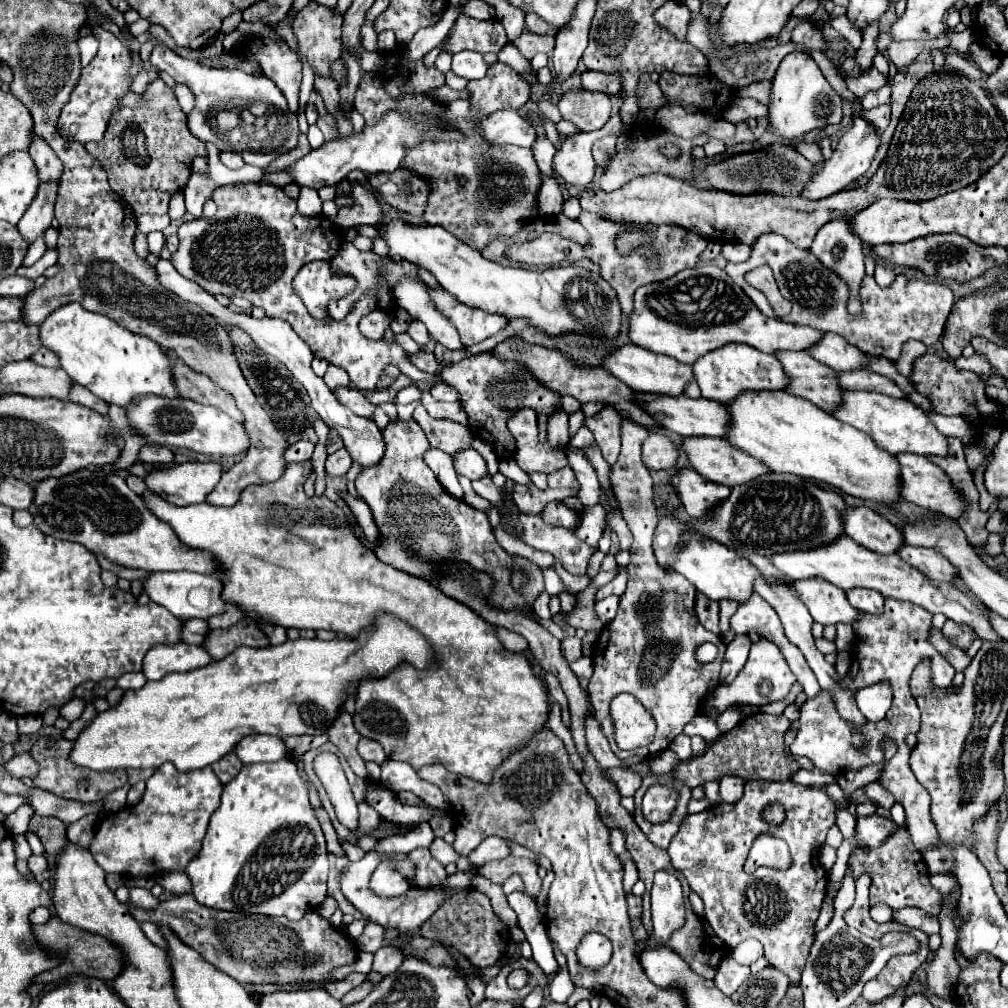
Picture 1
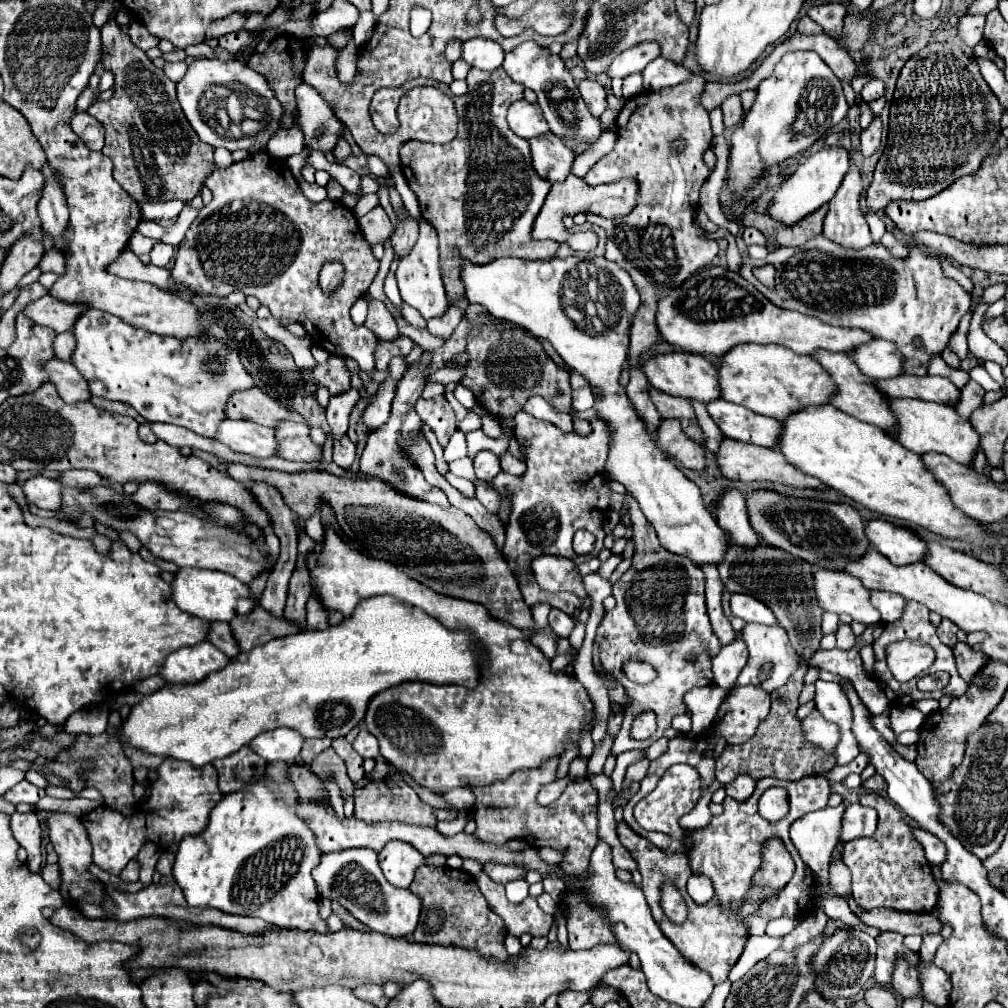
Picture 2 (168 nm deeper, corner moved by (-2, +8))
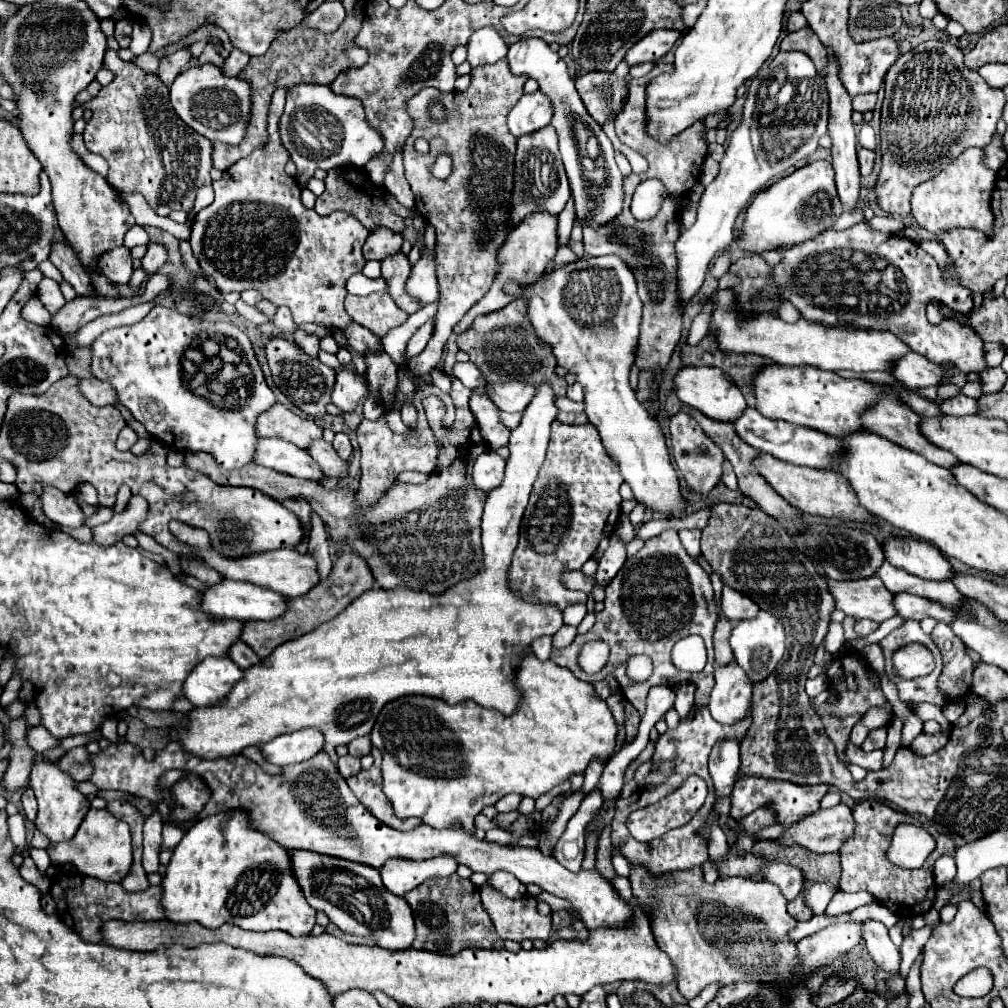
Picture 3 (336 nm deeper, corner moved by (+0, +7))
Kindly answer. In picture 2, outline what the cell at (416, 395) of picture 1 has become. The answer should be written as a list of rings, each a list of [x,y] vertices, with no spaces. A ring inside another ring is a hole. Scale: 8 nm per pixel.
[[[445,365],[439,371],[435,371],[433,375],[429,375],[427,383],[439,381],[439,383],[445,383],[447,385],[447,383],[453,383],[453,381],[461,381],[461,377],[463,377],[463,369],[453,367],[453,365]]]

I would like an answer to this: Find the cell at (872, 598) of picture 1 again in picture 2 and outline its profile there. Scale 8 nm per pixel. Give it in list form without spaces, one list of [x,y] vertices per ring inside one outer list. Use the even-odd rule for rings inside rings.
[[[871,591],[871,603],[873,603],[873,607],[877,607],[877,611],[881,613],[881,619],[885,623],[897,621],[907,605],[905,597],[897,595],[897,593],[885,593],[885,591]]]

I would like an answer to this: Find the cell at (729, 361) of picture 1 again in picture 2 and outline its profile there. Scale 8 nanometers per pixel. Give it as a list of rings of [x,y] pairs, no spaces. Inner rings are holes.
[[[737,345],[721,357],[721,397],[725,401],[743,405],[755,413],[785,421],[803,407],[817,407],[831,403],[837,393],[835,381],[813,359],[789,353],[781,345]]]

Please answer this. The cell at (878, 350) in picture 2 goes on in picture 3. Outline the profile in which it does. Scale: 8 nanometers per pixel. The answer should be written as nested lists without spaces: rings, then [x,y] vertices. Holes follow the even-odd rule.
[[[909,352],[903,358],[895,360],[895,366],[891,366],[891,374],[897,382],[913,390],[937,386],[943,382],[943,368],[933,362],[927,362],[927,358],[915,352]]]

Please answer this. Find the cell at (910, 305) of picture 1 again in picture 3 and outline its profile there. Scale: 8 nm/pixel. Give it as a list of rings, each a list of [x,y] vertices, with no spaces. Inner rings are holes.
[[[859,222],[847,230],[827,230],[813,240],[807,240],[785,252],[783,260],[773,266],[769,278],[779,292],[779,298],[789,300],[803,318],[811,322],[823,322],[827,326],[855,326],[865,330],[887,330],[903,338],[903,342],[917,354],[925,356],[933,364],[951,364],[963,372],[981,372],[987,368],[983,360],[983,340],[959,322],[943,322],[939,326],[929,324],[925,308],[931,298],[947,302],[949,308],[971,312],[973,310],[973,292],[965,286],[947,286],[939,274],[937,262],[929,256],[919,244],[913,244],[905,238],[893,234],[879,234],[867,230],[865,222]]]

